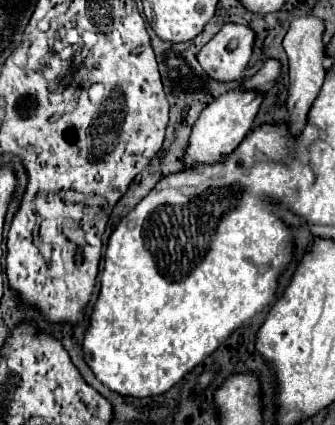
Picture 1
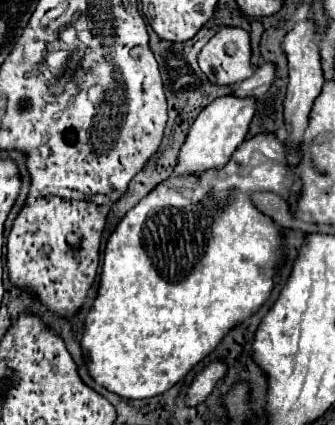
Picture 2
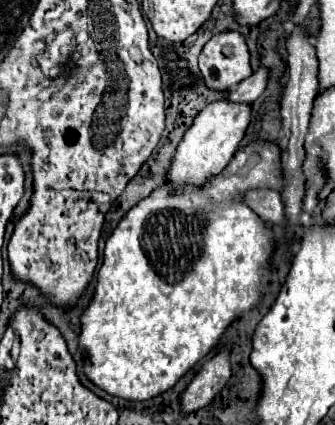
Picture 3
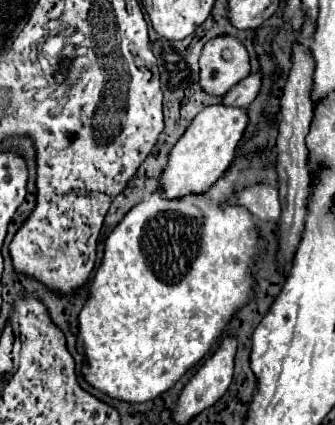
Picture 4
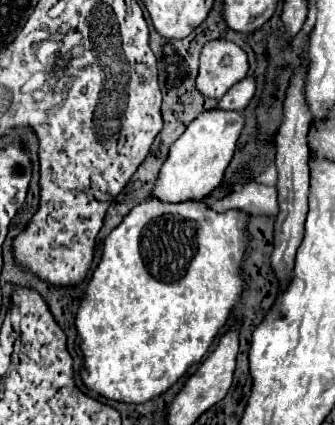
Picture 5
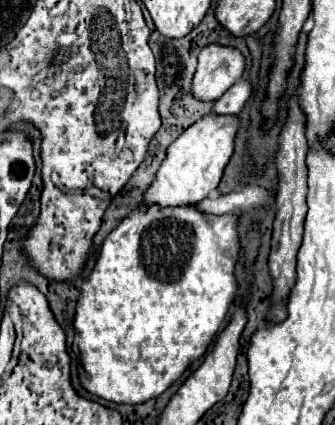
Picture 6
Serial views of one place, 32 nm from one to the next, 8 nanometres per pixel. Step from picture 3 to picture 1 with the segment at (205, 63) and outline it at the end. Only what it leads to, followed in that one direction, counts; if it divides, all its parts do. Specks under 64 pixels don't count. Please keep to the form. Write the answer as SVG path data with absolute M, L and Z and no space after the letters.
M224 24L222 30L198 52L198 62L212 80L234 82L252 76L248 68L254 32L240 24Z

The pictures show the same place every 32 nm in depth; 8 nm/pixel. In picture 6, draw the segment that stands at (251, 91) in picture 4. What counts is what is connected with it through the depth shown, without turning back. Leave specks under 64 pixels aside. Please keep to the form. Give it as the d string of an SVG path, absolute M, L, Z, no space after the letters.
M238 80L232 88L228 88L228 92L224 92L224 96L220 96L214 106L212 106L212 114L224 116L224 114L240 114L242 106L246 104L246 100L250 98L250 82L248 80Z

